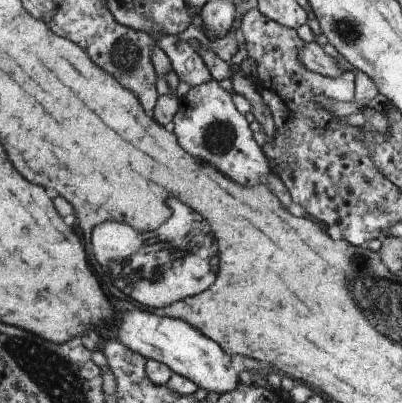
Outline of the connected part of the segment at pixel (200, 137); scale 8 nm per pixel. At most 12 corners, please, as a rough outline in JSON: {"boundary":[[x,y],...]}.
{"boundary":[[210,79],[174,115],[186,152],[238,184],[272,172],[232,96]]}

